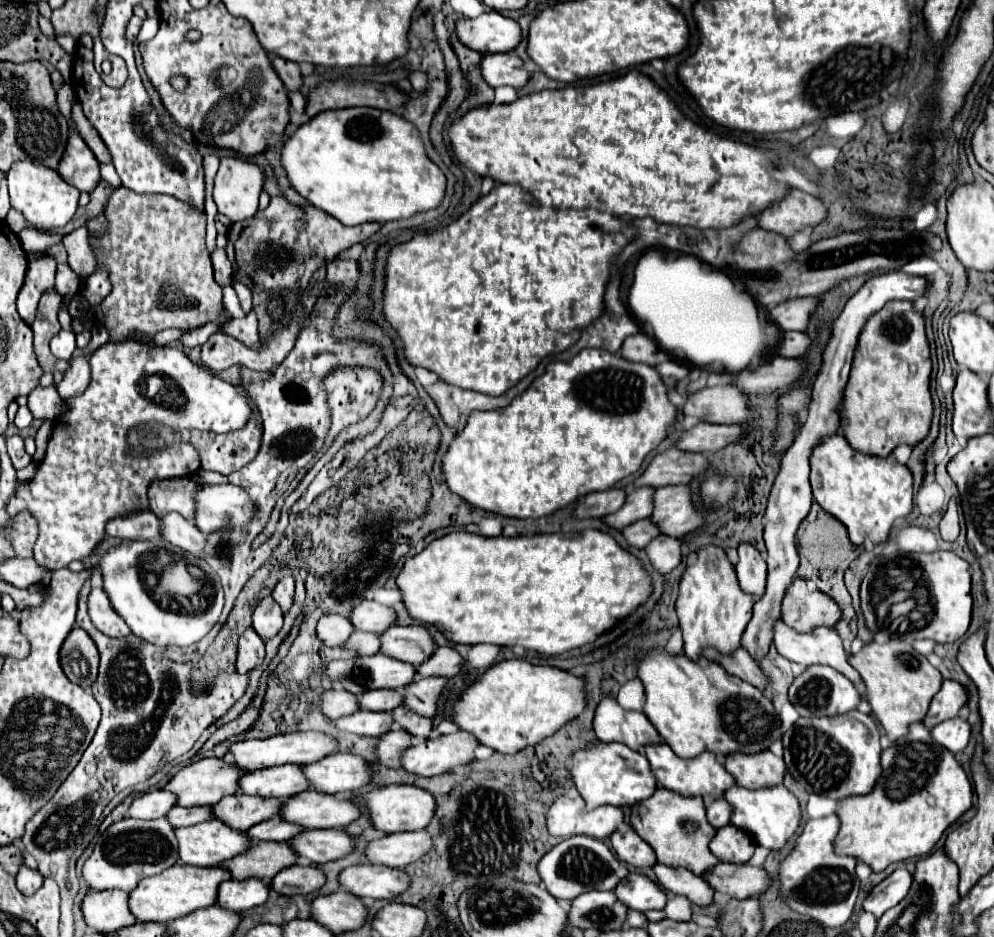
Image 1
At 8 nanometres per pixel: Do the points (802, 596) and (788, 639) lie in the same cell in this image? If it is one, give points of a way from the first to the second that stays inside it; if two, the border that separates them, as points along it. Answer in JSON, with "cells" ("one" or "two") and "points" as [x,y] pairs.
{"cells":"two","points":[[781,619],[783,619],[787,626],[800,633],[813,632],[813,630],[820,627],[835,629]]}

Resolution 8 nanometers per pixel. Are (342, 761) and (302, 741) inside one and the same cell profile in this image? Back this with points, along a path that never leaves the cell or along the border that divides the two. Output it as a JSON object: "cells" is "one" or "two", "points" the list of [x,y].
{"cells":"two","points":[[303,767],[307,764],[314,764],[315,762],[320,762],[323,758],[336,754],[338,751]]}

